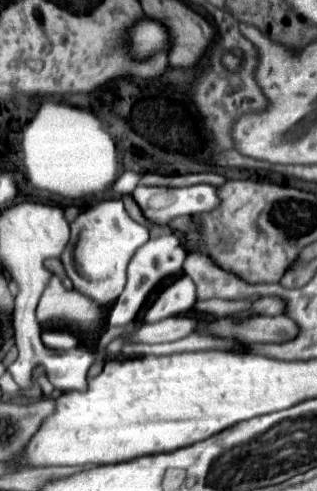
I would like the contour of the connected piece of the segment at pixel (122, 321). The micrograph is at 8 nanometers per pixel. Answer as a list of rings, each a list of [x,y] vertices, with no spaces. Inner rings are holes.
[[[172,234],[163,235],[161,238],[155,238],[155,240],[149,240],[147,244],[143,244],[135,256],[131,258],[129,262],[129,268],[127,268],[127,284],[125,284],[125,290],[121,292],[121,296],[117,298],[117,302],[113,304],[113,308],[109,310],[109,326],[127,326],[135,320],[137,312],[141,310],[145,298],[149,296],[149,292],[155,288],[155,284],[167,276],[173,276],[173,274],[179,274],[181,268],[183,268],[183,262],[187,258],[187,252],[183,250],[183,247],[178,238]]]

